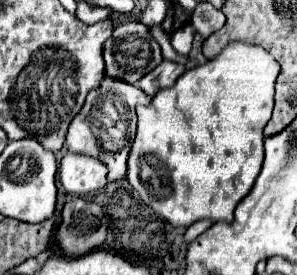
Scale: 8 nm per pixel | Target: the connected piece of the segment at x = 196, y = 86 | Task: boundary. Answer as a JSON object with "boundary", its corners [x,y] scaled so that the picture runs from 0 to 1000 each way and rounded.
{"boundary":[[[785,153],[764,175],[751,175],[751,189],[737,204],[724,204],[710,225],[663,240],[650,255],[630,255],[576,320],[542,320],[529,335],[529,349],[515,349],[515,378],[502,385],[461,385],[461,495],[434,560],[434,618],[428,618],[428,655],[441,662],[441,676],[461,691],[468,720],[508,749],[542,793],[556,793],[576,822],[643,822],[663,800],[684,793],[710,793],[717,807],[778,807],[785,800],[785,764],[791,749],[838,705],[838,691],[859,669],[859,647],[879,625],[879,596],[886,596],[886,465],[912,429],[919,407],[919,349],[926,349],[926,298],[939,276],[939,233],[933,218],[919,218],[919,204],[906,189],[892,189],[879,167],[838,167],[818,153]]]}

